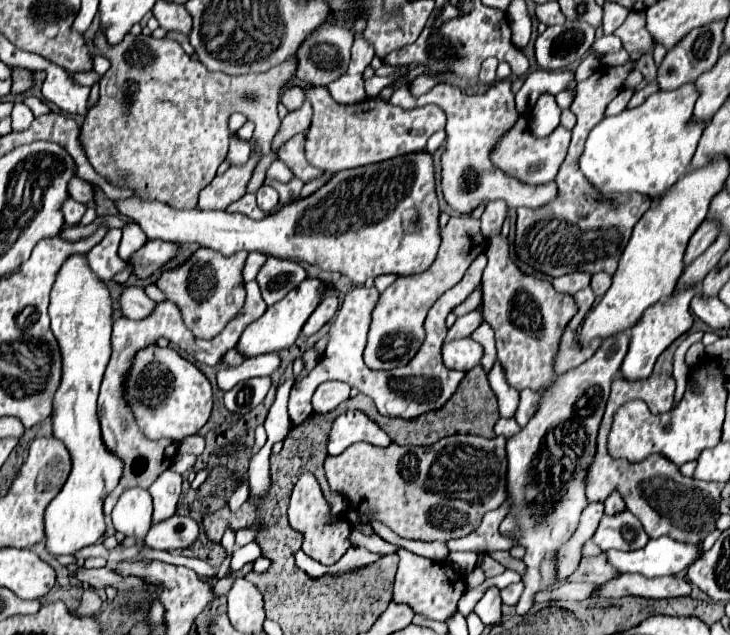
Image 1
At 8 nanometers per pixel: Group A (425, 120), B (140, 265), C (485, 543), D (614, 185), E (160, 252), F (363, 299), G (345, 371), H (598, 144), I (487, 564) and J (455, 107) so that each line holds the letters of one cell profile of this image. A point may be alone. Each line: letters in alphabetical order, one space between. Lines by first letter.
A
B E
C
D H
F G
I
J

